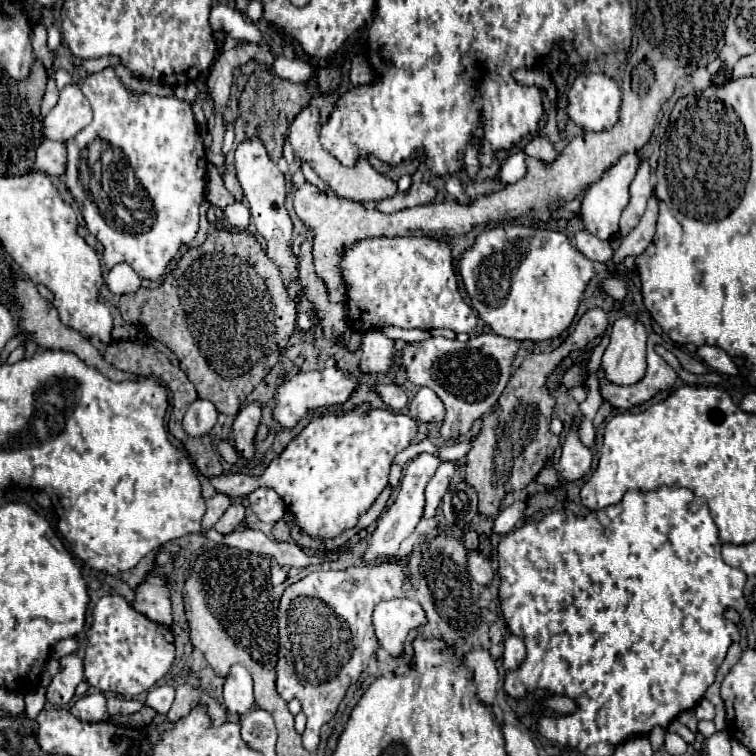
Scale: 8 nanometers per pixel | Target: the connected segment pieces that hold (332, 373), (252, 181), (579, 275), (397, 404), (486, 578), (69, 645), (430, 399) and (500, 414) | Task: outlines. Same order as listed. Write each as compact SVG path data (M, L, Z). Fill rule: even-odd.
M336 366L316 370L316 372L290 372L284 382L276 388L276 408L274 408L274 418L284 426L284 428L294 428L296 422L306 416L308 412L314 412L322 406L334 406L334 404L344 404L350 396L350 392L356 388L356 382L352 378L346 378L342 370Z
M256 136L256 138L246 138L244 142L240 142L234 150L234 166L236 166L236 178L244 190L244 196L250 204L250 212L252 212L252 222L258 230L258 234L262 234L266 238L266 254L270 256L272 262L278 264L282 278L284 280L294 280L298 282L298 260L292 254L290 248L290 238L292 238L292 220L286 208L286 180L284 174L278 170L276 162L270 160L264 142Z
M494 226L484 230L460 260L460 274L464 278L464 288L470 296L472 308L498 336L520 342L542 342L560 336L572 324L586 284L596 274L606 270L608 265L604 263L586 260L586 264L582 264L582 254L562 232L538 230L530 226Z
M384 384L384 386L376 386L376 390L380 392L380 396L382 396L382 400L386 402L386 406L392 408L392 410L400 410L400 408L404 408L406 402L408 402L408 396L406 396L406 392L404 392L402 386Z
M480 552L468 554L468 572L482 586L488 586L492 582L492 578L494 578L494 572L492 572L490 562L486 558L482 558Z
M66 638L66 640L60 640L60 642L54 646L54 654L52 654L52 656L64 658L64 656L68 656L68 654L76 654L76 650L78 650L76 638Z
M420 388L414 400L410 402L410 416L418 422L442 422L444 404L430 388Z
M590 308L576 324L576 330L568 336L566 342L562 342L556 350L550 354L532 354L528 356L522 366L512 374L510 382L506 384L496 412L492 412L482 422L480 434L474 438L472 450L466 456L466 482L472 486L478 494L478 512L486 518L496 516L500 502L504 500L506 484L510 482L510 476L516 476L522 472L518 462L526 462L530 470L530 464L538 464L542 468L542 460L548 460L554 450L560 446L560 438L550 432L550 420L552 420L552 408L554 398L550 390L546 388L548 374L560 364L564 356L568 356L574 350L584 350L586 344L590 344L594 338L602 336L608 326L608 316L602 308Z

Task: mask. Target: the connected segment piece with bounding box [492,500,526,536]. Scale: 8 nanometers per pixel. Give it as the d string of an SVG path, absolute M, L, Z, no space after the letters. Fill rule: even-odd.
M518 500L518 502L510 504L508 508L504 508L504 510L494 518L492 534L500 534L500 536L504 536L504 534L512 532L512 530L516 528L518 520L522 518L522 510L524 510L524 508L526 508L526 502L522 502L522 500Z

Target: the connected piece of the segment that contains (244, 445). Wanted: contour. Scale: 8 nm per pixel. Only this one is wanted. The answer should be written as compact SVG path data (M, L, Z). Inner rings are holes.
M254 402L254 404L244 406L236 414L236 420L232 424L234 446L244 458L254 456L254 436L256 436L256 428L260 424L260 416L262 416L262 408L258 402Z

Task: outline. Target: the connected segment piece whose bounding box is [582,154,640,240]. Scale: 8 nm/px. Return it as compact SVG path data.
M624 154L618 164L614 164L612 168L606 170L606 174L602 176L602 180L598 180L596 184L592 184L582 200L582 222L586 226L586 230L594 236L598 236L600 240L612 240L618 232L618 220L622 214L622 208L626 208L628 200L630 200L630 192L628 186L636 176L638 170L638 156L636 154Z

